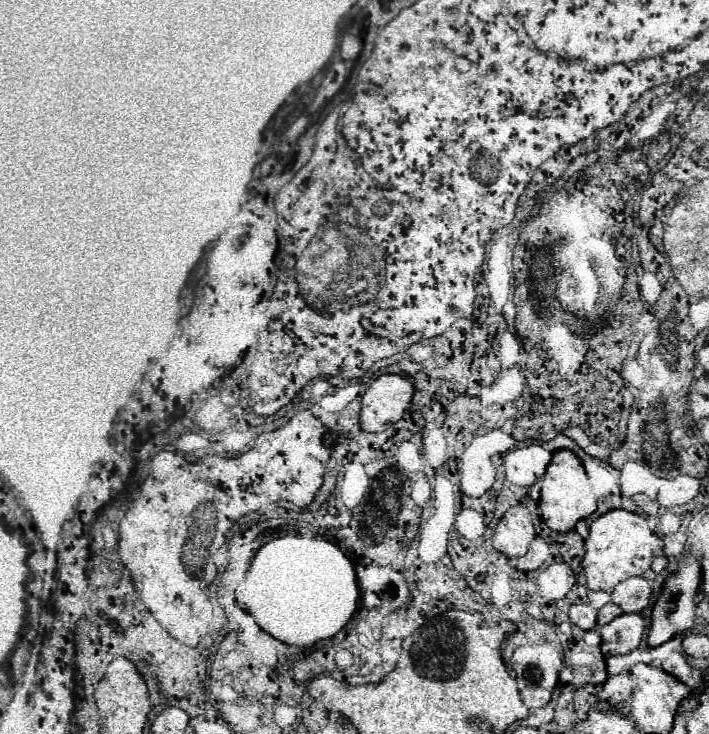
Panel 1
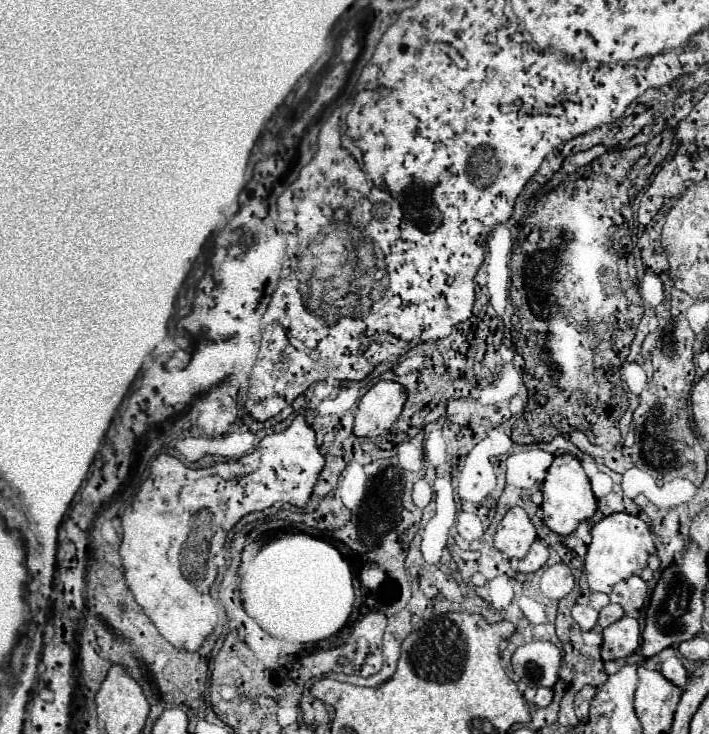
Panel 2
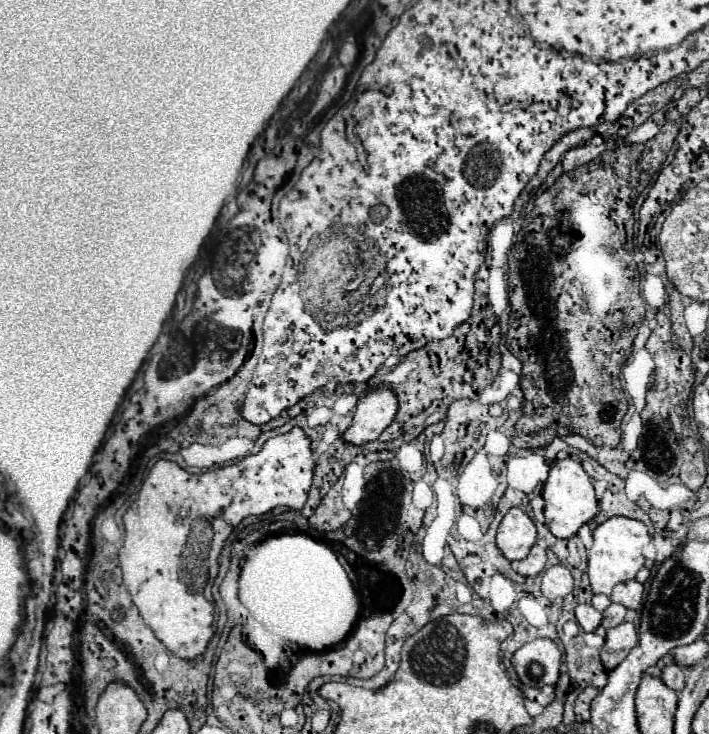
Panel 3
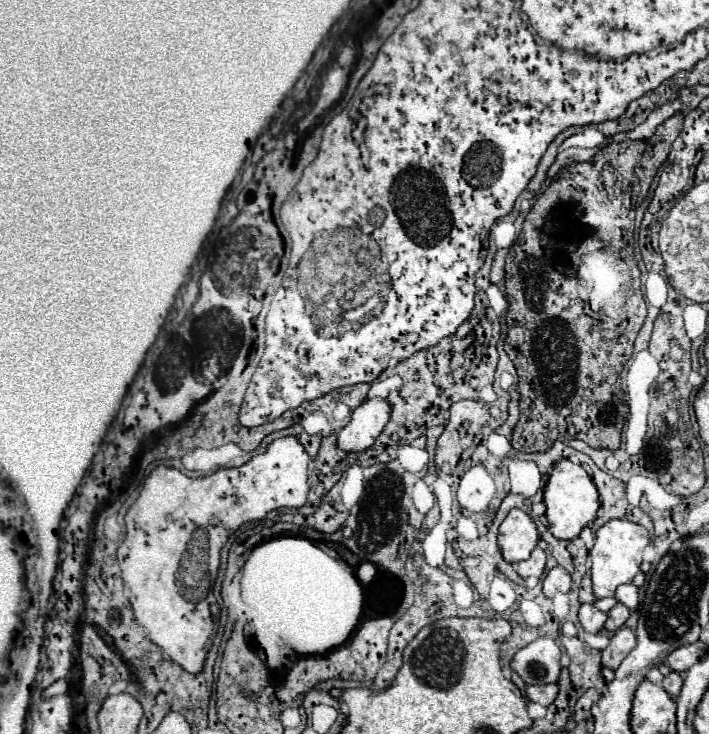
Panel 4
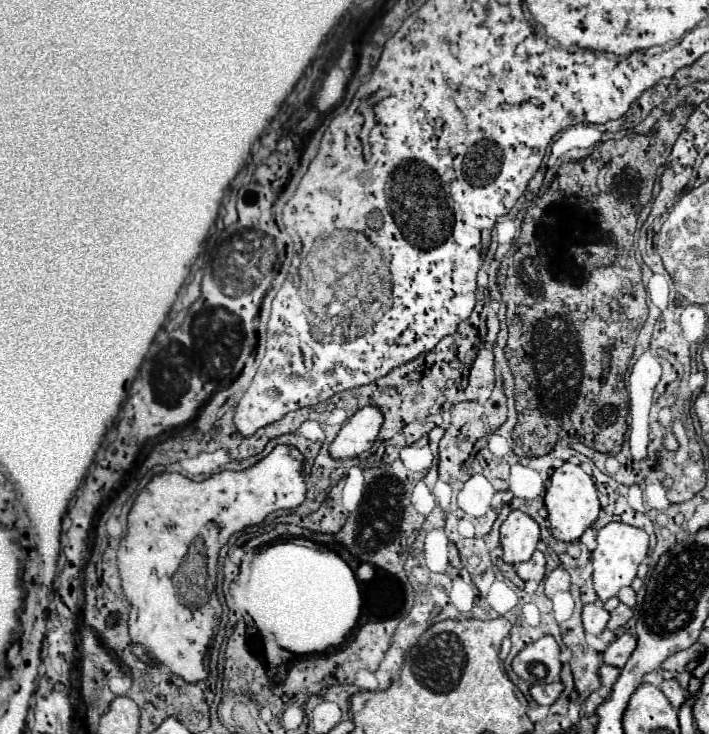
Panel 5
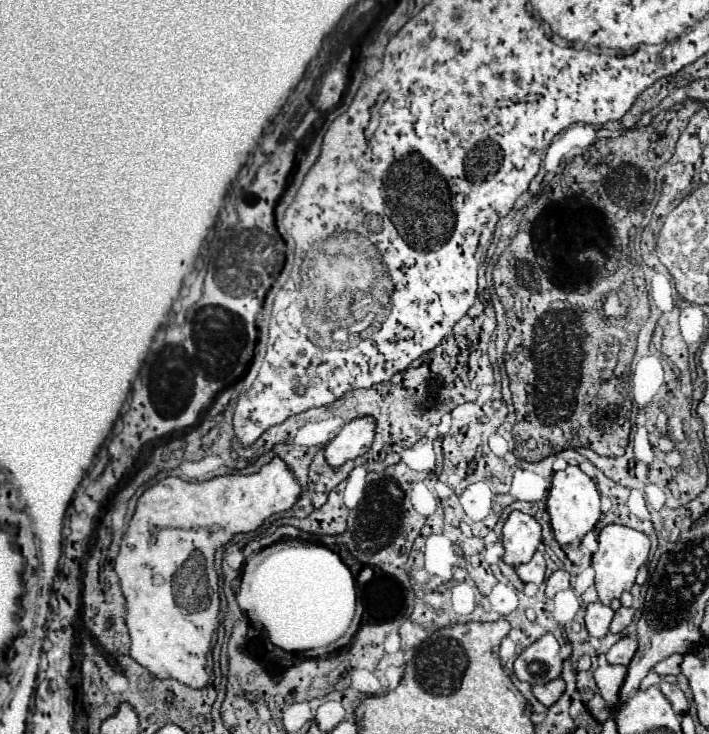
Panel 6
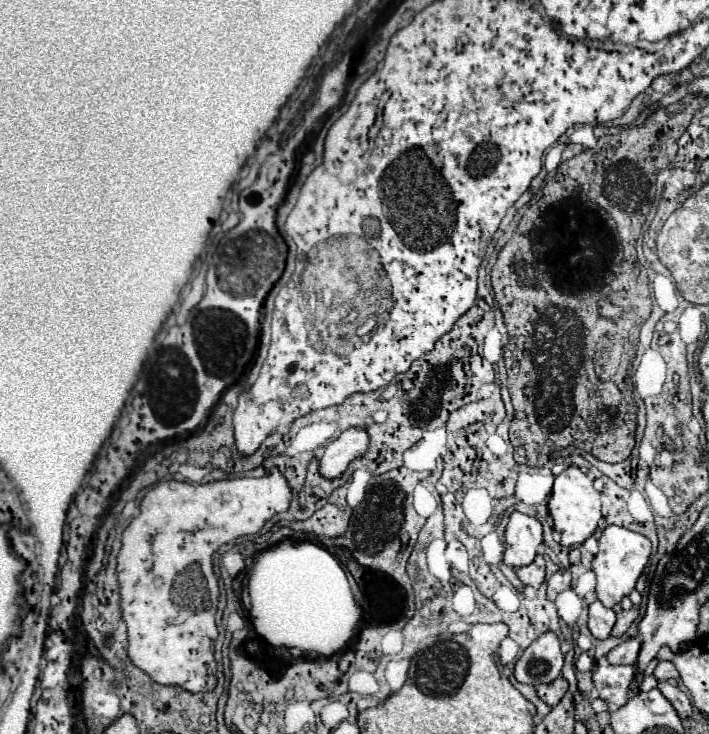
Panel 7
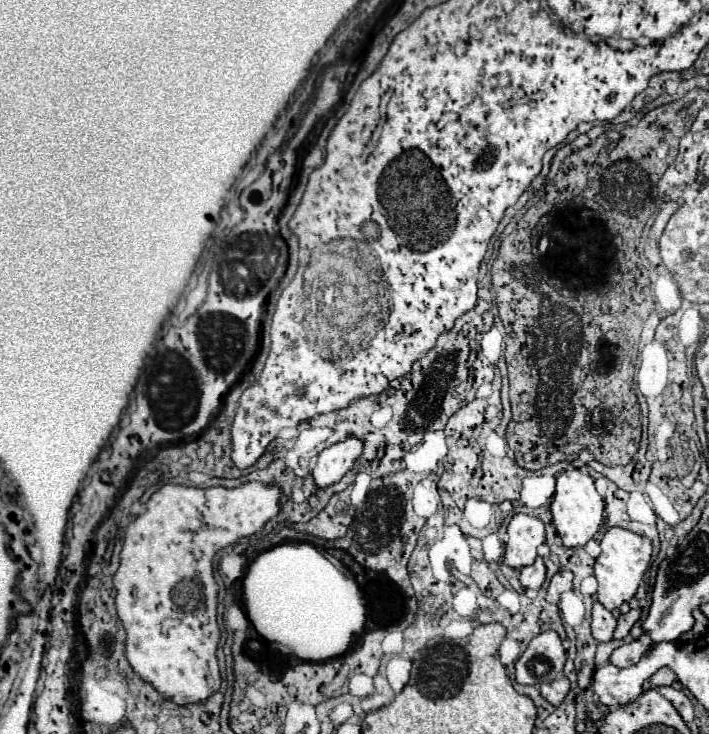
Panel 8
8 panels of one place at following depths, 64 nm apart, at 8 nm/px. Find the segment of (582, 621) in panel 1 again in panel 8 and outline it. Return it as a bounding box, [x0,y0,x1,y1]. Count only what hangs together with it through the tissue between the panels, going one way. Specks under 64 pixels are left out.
[592,600,616,642]

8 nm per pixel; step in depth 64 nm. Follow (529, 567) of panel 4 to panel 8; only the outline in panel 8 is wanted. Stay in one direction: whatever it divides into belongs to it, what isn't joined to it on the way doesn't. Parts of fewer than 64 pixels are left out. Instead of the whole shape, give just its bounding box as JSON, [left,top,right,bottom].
[520,556,546,590]

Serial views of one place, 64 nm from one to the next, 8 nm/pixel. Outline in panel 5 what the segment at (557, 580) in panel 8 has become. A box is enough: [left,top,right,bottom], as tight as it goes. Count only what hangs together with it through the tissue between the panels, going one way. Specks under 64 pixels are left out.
[544,566,570,598]

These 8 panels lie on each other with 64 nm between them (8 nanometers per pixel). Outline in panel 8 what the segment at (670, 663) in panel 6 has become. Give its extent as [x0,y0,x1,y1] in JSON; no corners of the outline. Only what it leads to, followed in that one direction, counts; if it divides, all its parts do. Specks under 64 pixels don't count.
[650,668,676,688]

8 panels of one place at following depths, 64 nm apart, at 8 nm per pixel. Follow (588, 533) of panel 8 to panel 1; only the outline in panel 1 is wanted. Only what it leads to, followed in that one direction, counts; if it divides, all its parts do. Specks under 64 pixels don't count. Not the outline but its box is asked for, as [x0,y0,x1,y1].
[540,450,596,532]

